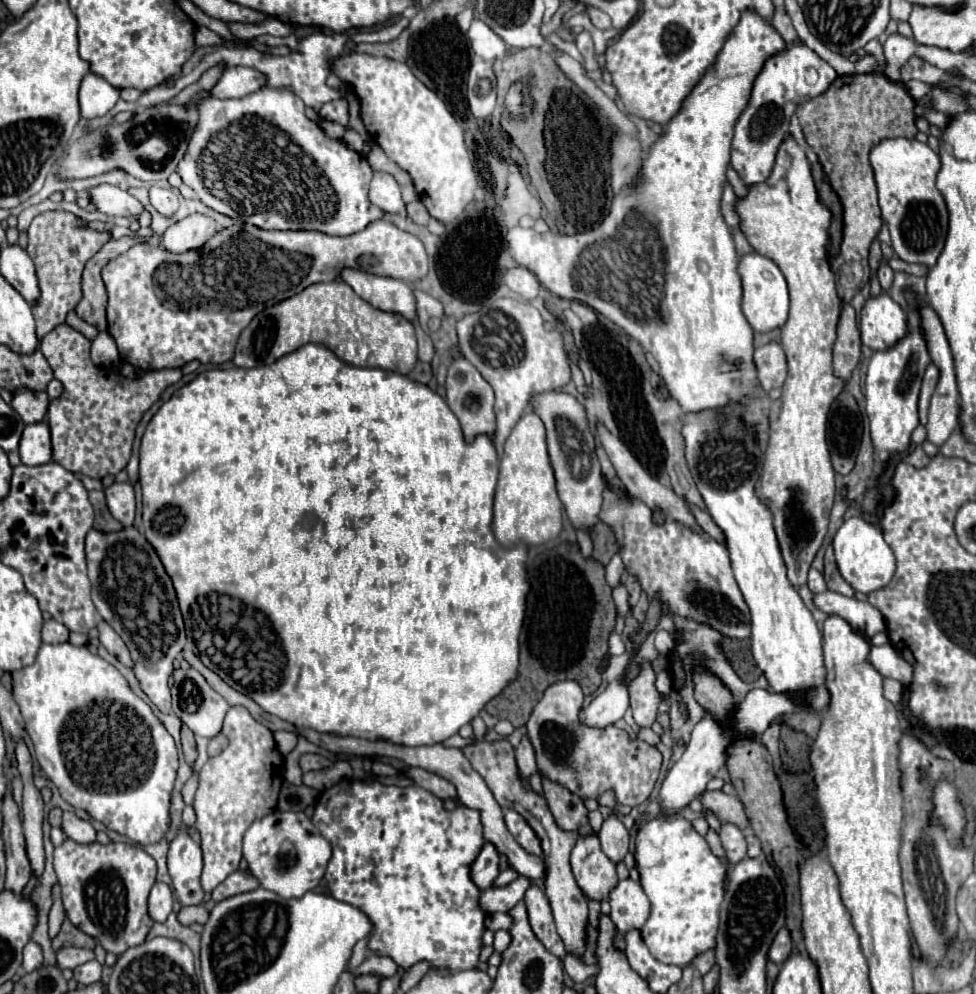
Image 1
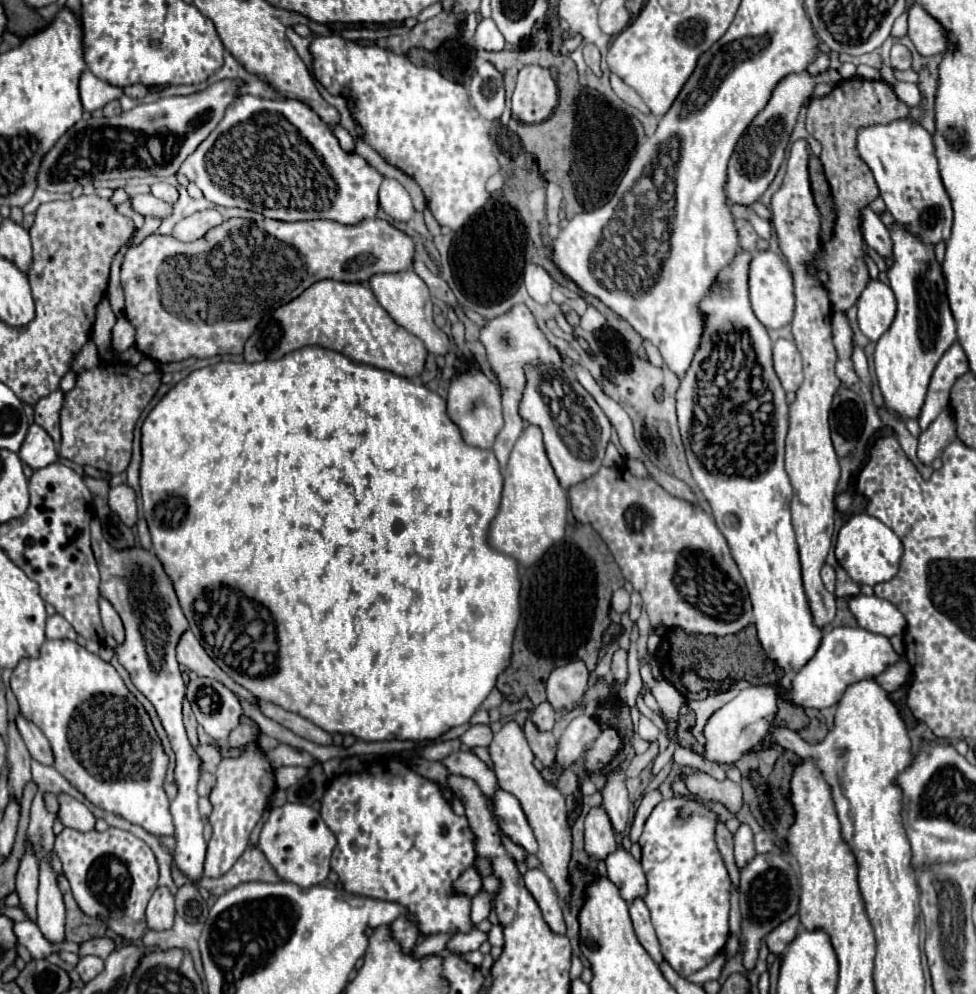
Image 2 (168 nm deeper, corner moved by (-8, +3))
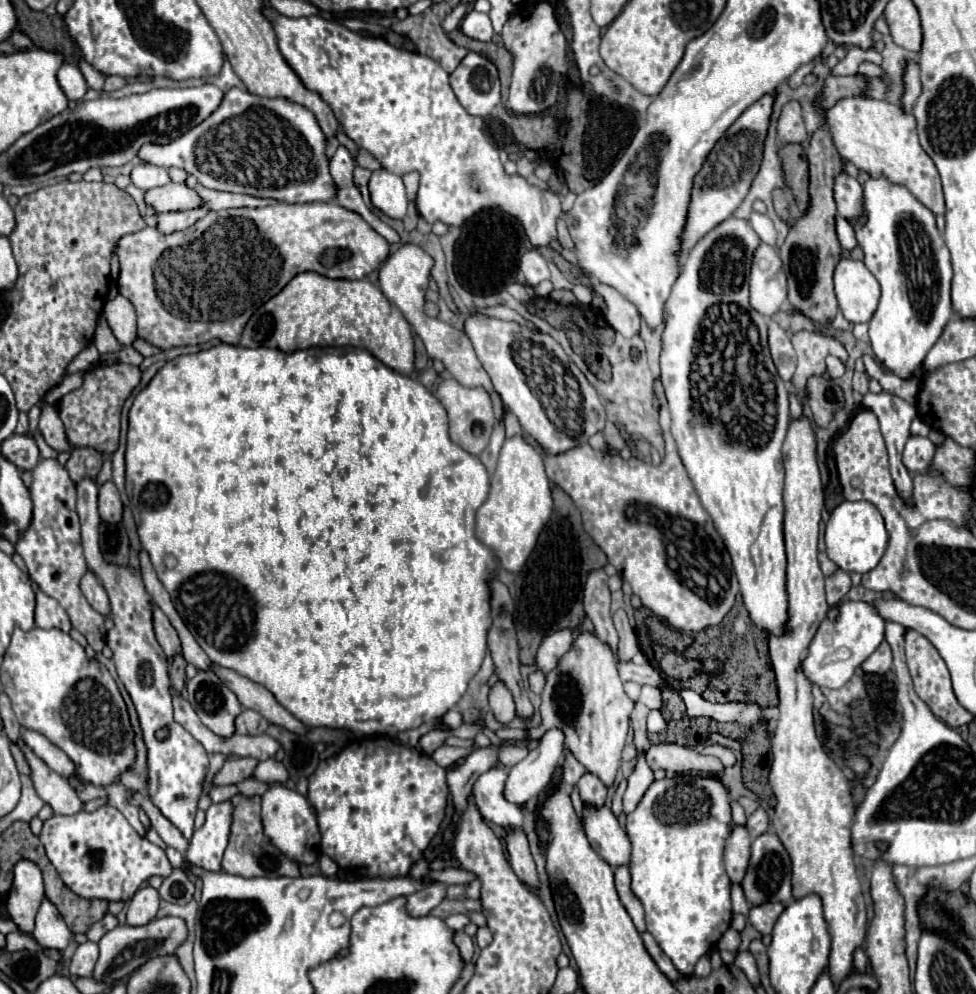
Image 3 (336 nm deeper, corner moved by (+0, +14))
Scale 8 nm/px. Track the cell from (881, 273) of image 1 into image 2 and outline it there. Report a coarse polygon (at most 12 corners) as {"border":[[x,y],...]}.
{"border":[[863,211],[863,239],[893,265],[889,229],[871,211]]}

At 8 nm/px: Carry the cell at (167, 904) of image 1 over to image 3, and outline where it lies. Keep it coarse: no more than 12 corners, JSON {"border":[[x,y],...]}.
{"border":[[151,886],[135,892],[127,906],[127,924],[149,924],[159,908]]}

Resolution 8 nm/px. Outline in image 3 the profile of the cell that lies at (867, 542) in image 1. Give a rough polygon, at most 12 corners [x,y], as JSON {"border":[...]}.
{"border":[[841,502],[825,526],[827,556],[873,570],[887,550],[879,510]]}

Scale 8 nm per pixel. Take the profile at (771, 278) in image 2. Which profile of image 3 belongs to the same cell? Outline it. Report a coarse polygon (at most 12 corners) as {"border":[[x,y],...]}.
{"border":[[761,244],[751,266],[751,306],[773,316],[787,300],[777,250]]}

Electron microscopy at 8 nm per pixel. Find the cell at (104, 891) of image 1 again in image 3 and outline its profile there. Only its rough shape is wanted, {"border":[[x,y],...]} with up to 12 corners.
{"border":[[109,804],[51,816],[39,840],[83,898],[129,900],[173,872]]}

